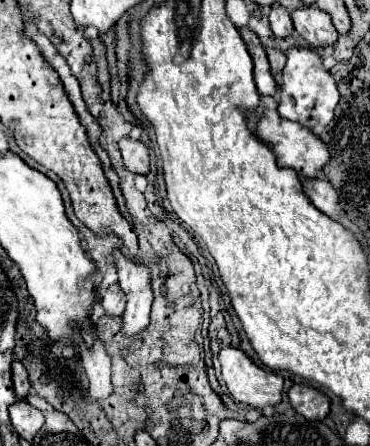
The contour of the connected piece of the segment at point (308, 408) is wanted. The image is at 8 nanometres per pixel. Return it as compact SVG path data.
M293 385L287 393L293 409L307 421L323 421L329 415L329 397L309 385Z

